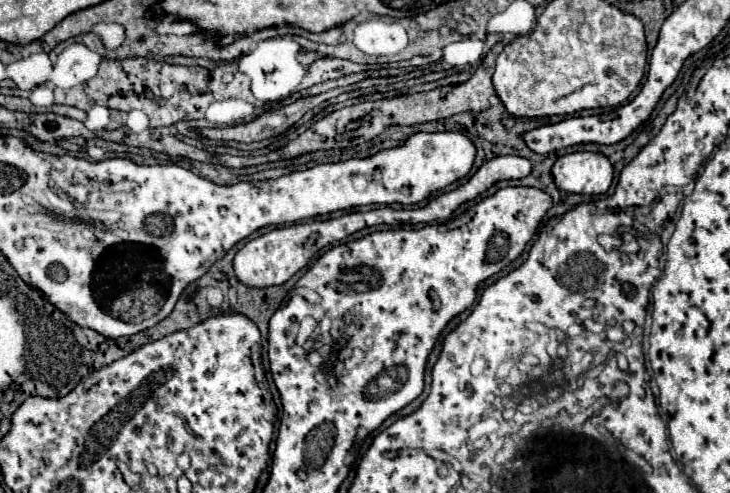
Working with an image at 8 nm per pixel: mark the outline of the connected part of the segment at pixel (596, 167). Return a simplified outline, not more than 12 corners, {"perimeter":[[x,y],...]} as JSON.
{"perimeter":[[577,151],[553,165],[559,189],[601,195],[613,181],[603,153]]}

